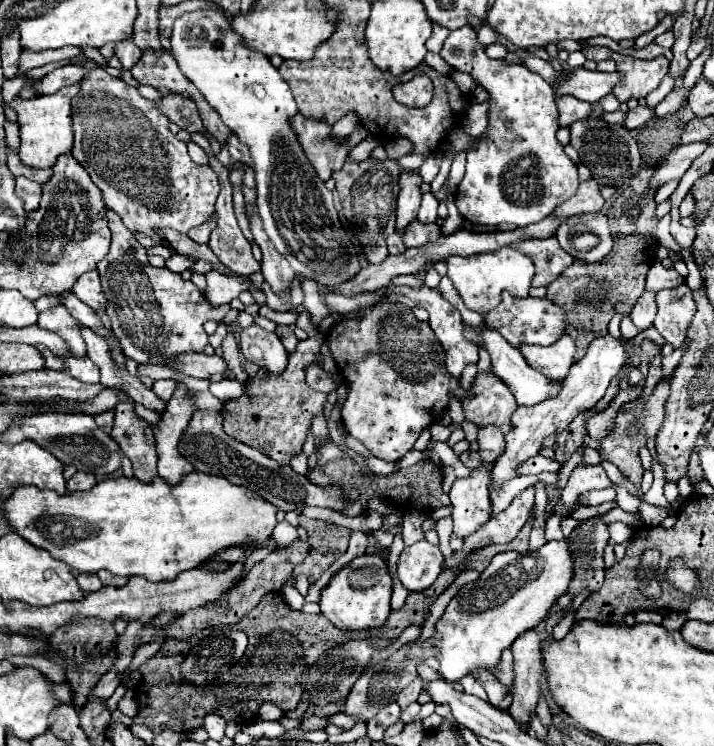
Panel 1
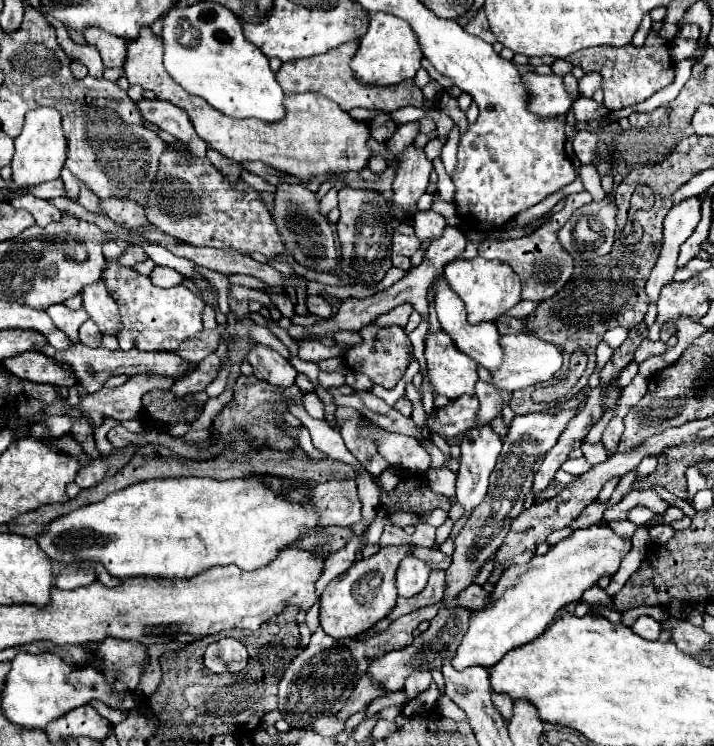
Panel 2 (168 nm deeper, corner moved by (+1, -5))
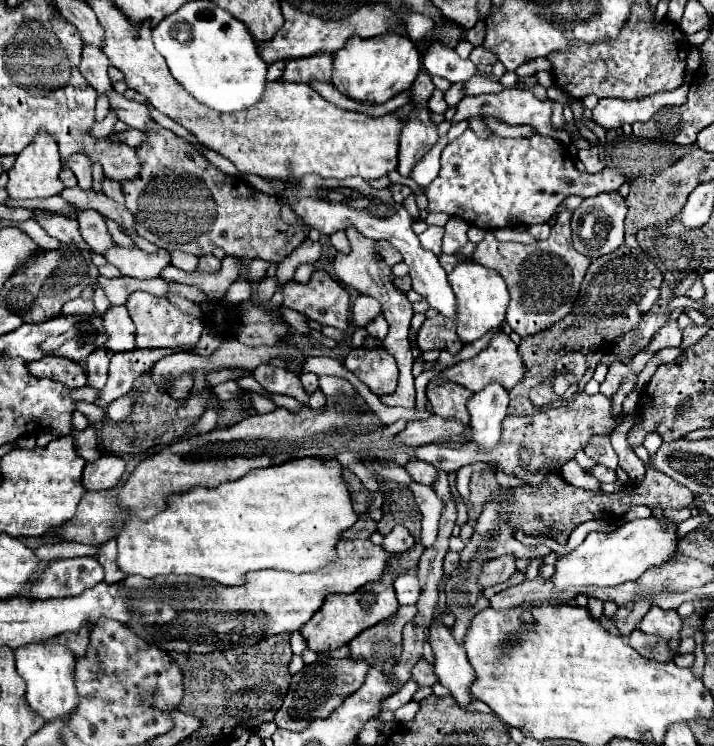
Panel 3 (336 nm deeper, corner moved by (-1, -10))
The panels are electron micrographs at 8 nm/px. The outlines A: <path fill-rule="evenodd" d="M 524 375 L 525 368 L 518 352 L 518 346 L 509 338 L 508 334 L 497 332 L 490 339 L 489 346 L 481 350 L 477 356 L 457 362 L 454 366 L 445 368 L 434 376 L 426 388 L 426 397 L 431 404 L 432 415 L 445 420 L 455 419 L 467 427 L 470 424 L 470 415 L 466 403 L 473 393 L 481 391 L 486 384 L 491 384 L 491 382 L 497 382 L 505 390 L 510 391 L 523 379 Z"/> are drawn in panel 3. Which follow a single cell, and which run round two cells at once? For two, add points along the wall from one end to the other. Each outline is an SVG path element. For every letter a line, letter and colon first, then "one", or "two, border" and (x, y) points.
A: two, border (439, 374), (438, 380), (440, 382), (458, 383), (474, 392)

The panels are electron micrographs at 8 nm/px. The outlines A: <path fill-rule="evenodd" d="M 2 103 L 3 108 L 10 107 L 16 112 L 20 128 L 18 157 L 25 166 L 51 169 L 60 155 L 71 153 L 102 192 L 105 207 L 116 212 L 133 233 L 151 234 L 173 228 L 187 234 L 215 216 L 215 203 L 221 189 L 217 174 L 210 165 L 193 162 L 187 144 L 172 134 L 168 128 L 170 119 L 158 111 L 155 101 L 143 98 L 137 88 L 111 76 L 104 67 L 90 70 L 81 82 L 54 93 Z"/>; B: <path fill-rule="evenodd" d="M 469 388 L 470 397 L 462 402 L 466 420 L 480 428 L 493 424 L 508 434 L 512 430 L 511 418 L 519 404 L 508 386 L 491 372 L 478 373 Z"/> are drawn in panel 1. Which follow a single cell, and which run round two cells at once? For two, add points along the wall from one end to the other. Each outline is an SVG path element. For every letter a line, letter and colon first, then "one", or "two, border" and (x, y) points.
A: two, border (79, 83), (79, 89), (70, 101), (71, 152)
B: one

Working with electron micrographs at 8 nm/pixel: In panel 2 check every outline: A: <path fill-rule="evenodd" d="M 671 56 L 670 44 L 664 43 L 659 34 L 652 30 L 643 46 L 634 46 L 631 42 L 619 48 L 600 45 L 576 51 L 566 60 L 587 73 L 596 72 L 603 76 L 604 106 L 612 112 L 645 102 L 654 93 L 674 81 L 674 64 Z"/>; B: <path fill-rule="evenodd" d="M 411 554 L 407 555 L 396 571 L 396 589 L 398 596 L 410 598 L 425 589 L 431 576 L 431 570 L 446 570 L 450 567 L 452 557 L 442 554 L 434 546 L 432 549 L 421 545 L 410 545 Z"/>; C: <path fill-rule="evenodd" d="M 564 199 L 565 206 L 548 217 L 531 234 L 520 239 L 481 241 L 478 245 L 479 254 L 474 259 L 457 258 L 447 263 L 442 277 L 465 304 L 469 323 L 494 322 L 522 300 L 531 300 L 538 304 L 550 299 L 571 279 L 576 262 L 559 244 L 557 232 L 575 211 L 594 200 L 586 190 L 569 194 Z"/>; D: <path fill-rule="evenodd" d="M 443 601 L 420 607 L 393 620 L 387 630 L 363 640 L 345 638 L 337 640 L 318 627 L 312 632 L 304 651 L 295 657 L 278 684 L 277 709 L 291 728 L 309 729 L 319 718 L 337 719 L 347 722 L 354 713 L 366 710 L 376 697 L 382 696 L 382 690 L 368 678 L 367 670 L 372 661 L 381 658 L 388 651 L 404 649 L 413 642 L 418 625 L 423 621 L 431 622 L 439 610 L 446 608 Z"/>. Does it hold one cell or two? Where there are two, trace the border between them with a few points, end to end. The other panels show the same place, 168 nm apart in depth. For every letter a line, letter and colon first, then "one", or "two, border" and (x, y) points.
A: one
B: two, border (411, 554), (427, 562), (432, 569)
C: two, border (478, 256), (496, 258), (506, 262), (512, 268), (520, 281), (521, 300)
D: two, border (366, 674), (354, 685), (349, 698), (334, 716)

